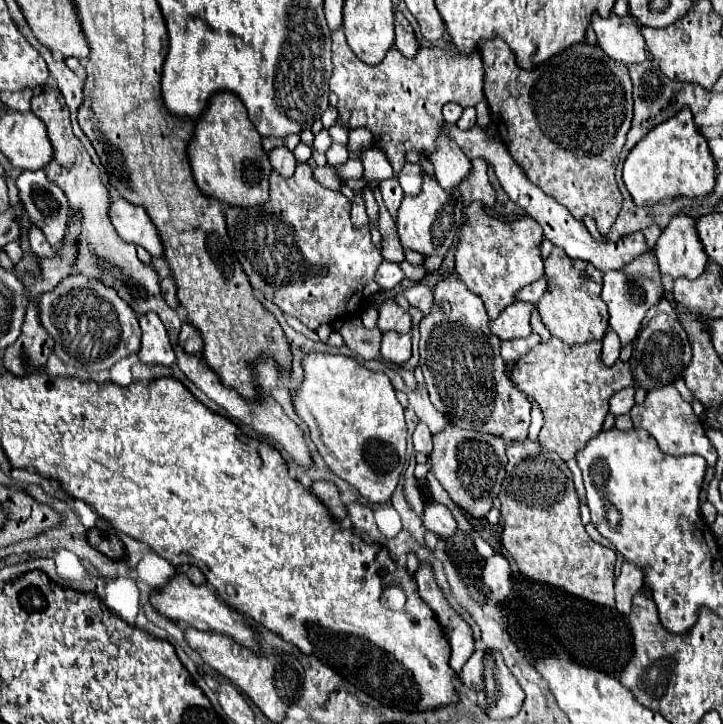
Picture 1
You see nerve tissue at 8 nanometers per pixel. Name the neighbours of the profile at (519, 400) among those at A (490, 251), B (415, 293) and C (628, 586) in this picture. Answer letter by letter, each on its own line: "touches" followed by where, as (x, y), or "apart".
A: touches (474, 294)
B: touches (433, 303)
C: apart

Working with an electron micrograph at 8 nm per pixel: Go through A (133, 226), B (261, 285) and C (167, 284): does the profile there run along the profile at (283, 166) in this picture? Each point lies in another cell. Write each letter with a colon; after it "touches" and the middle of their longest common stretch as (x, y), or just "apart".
A: apart
B: touches (283, 176)
C: apart

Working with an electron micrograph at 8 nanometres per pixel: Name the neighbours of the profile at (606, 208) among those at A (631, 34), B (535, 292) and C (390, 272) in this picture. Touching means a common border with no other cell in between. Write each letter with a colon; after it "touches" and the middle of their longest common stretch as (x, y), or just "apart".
A: touches (610, 57)
B: apart
C: apart

